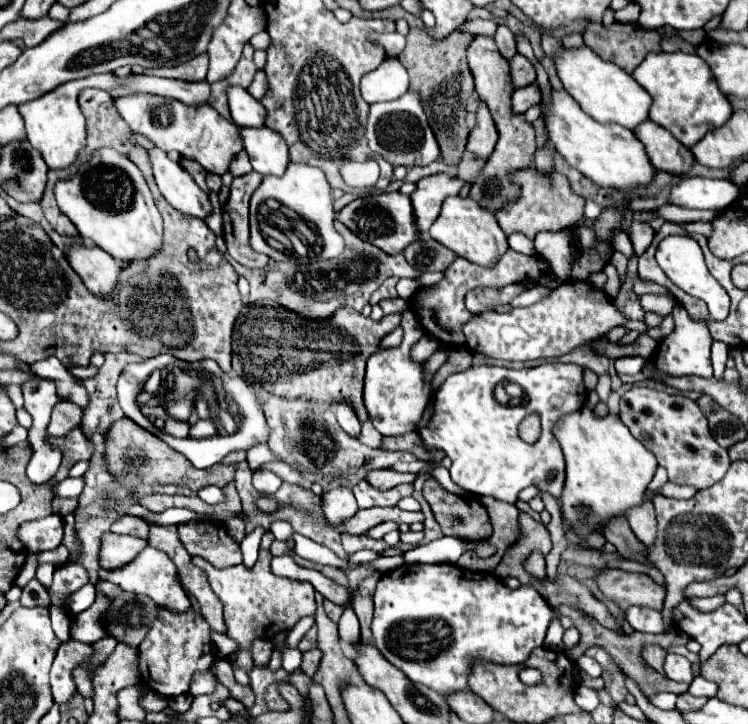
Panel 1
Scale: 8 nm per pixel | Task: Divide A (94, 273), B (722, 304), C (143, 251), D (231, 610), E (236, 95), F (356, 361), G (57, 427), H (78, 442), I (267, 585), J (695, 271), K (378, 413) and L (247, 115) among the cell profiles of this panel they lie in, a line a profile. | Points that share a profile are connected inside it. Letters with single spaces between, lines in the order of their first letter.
A
B J
C
D I
E L
F
G
H
K

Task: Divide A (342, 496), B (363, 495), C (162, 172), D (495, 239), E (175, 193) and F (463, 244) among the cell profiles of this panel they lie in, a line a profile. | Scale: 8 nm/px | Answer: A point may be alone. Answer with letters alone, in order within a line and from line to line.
A
B
C E
D F

